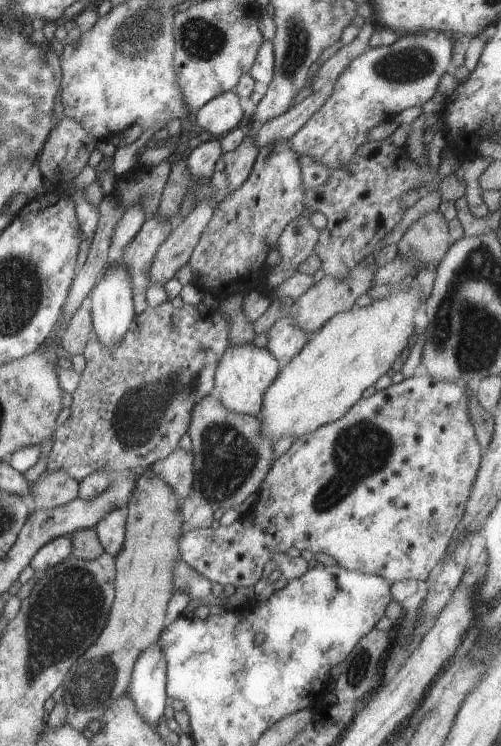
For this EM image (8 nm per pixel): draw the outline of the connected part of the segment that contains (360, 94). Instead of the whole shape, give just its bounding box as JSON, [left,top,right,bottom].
[290,31,455,170]

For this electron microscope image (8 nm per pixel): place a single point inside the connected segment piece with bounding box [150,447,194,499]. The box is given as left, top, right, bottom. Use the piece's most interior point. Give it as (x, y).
(176, 470)

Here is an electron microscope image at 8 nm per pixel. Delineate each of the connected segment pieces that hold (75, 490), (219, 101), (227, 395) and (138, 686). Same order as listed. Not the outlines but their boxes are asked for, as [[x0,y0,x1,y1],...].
[[29,470,80,508],[191,91,244,138],[215,343,282,416],[128,643,166,728]]

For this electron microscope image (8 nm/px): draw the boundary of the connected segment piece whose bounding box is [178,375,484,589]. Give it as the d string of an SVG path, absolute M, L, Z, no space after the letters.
M424 375L408 378L400 384L392 384L386 389L377 391L369 398L364 399L362 397L339 420L322 426L314 432L304 434L293 442L292 446L272 464L266 477L262 480L262 484L260 484L256 506L250 508L246 514L240 516L230 526L219 526L216 529L211 527L196 528L196 530L180 534L180 538L178 538L180 559L210 582L219 583L224 587L226 585L234 586L236 589L254 586L258 580L263 578L263 569L272 560L272 554L276 554L276 552L286 553L288 549L294 547L300 551L308 550L313 554L324 553L331 556L339 563L339 566L348 571L377 575L392 584L409 579L428 581L430 574L441 563L455 539L454 534L456 534L456 530L464 518L466 502L470 498L484 455L469 418L468 400L474 393L475 386L471 389L471 386L468 385L435 380L432 376Z

